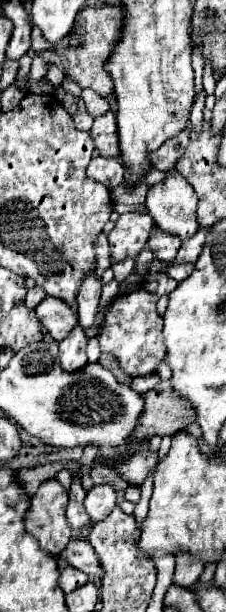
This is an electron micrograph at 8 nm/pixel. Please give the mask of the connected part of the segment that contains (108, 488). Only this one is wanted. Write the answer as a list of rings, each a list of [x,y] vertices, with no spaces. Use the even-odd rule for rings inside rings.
[[[94,485],[84,501],[86,513],[92,521],[102,521],[116,507],[116,491],[112,485]]]

